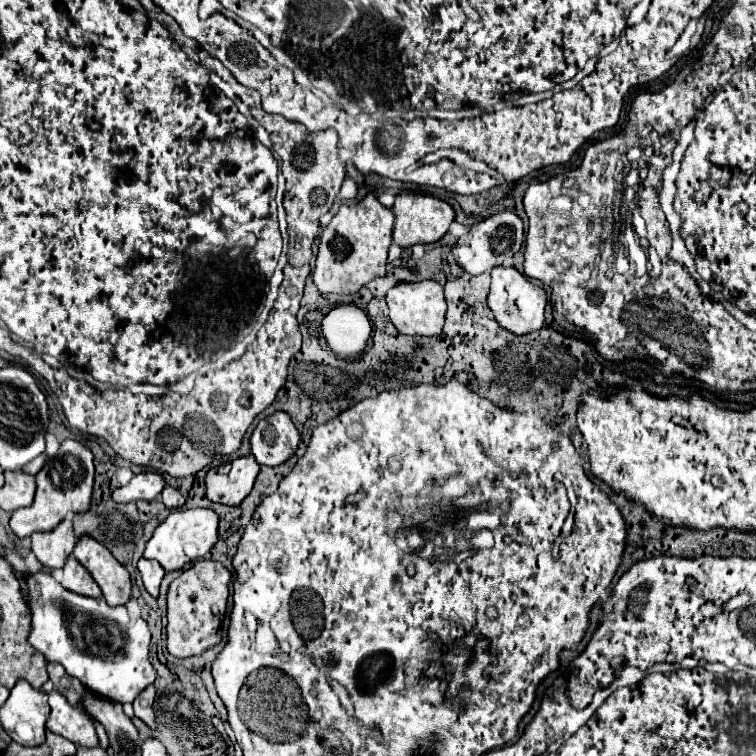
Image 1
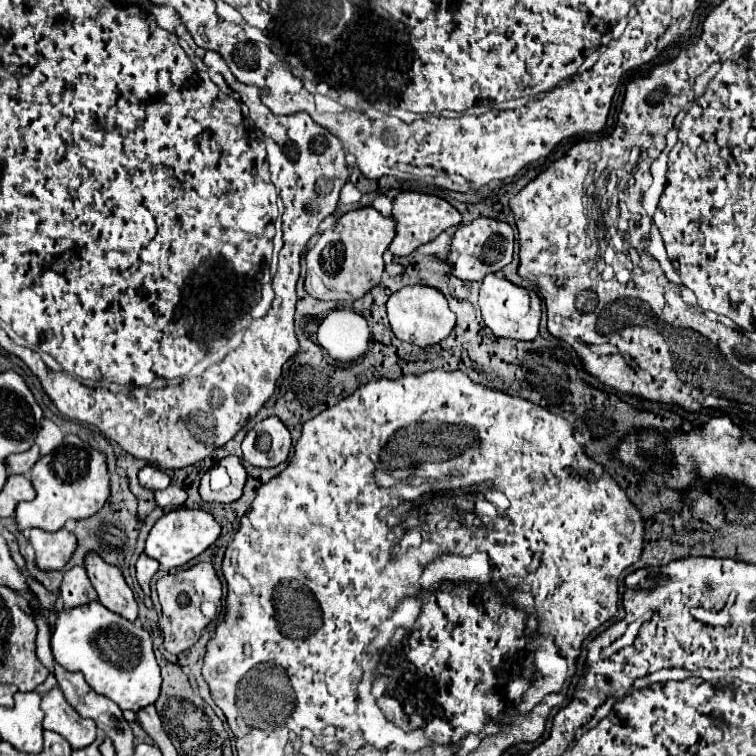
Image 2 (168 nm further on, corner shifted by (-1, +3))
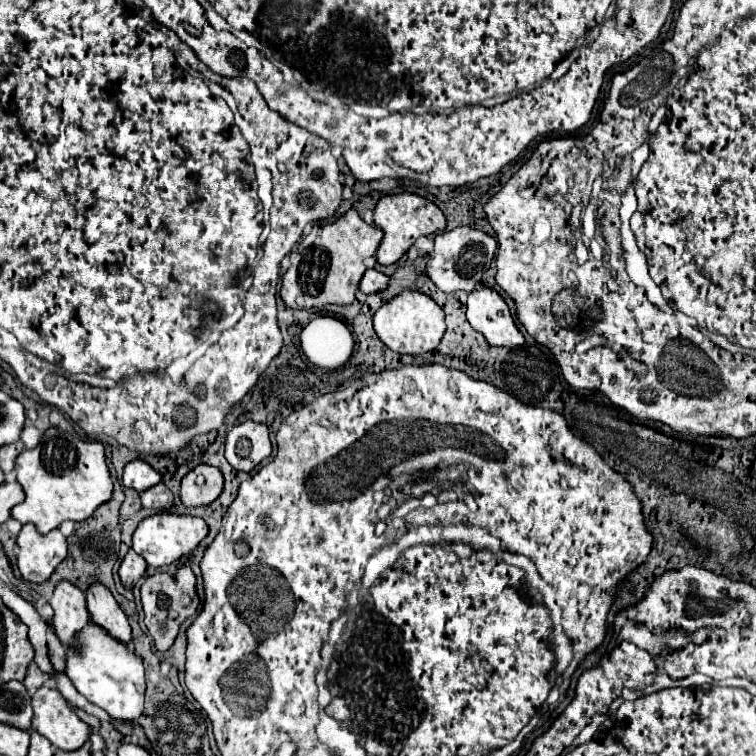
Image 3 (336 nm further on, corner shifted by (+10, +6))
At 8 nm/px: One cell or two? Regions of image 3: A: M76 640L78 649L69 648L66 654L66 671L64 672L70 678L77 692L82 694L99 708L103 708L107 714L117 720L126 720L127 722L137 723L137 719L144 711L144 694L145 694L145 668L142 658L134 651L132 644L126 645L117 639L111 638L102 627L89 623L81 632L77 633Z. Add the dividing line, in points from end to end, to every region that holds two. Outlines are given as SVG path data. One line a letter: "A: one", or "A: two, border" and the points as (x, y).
A: one

